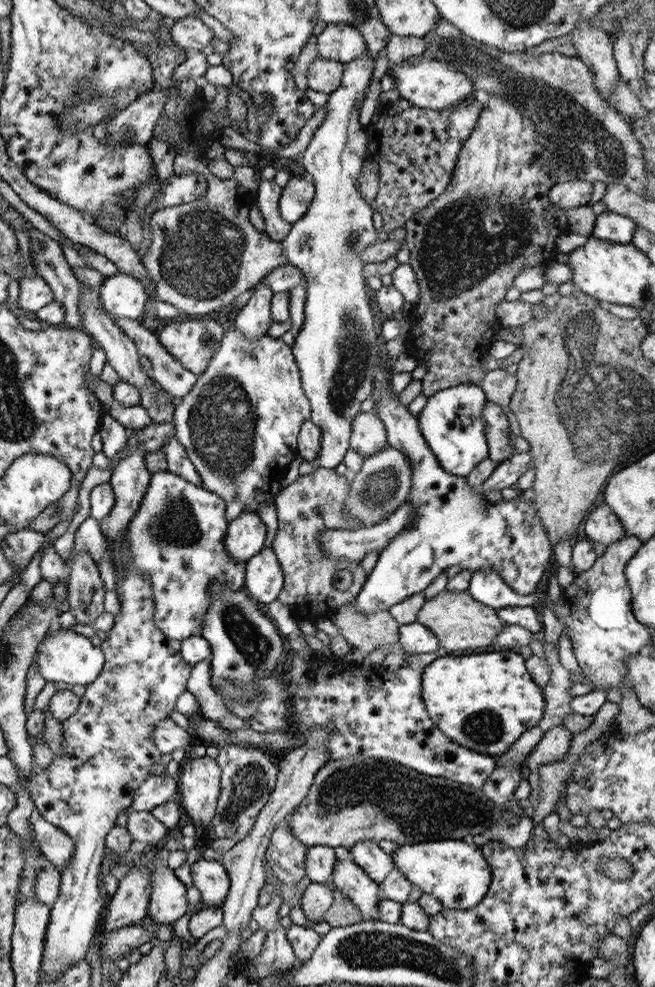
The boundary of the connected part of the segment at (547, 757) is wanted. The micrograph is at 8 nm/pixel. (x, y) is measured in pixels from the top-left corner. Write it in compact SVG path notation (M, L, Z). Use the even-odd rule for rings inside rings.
M563 727L551 728L542 733L542 738L528 755L527 768L536 773L537 768L556 763L564 758L570 748L572 734Z

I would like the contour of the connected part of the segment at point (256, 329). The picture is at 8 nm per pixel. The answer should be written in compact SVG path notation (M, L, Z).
M257 284L252 288L253 292L245 306L239 308L233 320L233 326L246 336L246 338L258 338L266 335L267 327L271 323L269 304L273 291L265 284Z

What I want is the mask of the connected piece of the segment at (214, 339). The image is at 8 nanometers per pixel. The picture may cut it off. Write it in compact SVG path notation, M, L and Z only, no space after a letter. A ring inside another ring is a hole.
M191 317L184 322L172 321L167 324L157 334L157 339L160 346L163 346L169 355L179 361L185 370L192 372L196 376L203 373L223 336L223 328L216 321L198 320Z

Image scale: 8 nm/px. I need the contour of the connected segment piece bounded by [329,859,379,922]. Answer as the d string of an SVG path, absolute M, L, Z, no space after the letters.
M350 859L335 860L331 870L335 890L343 893L361 912L361 921L378 920L379 885Z

